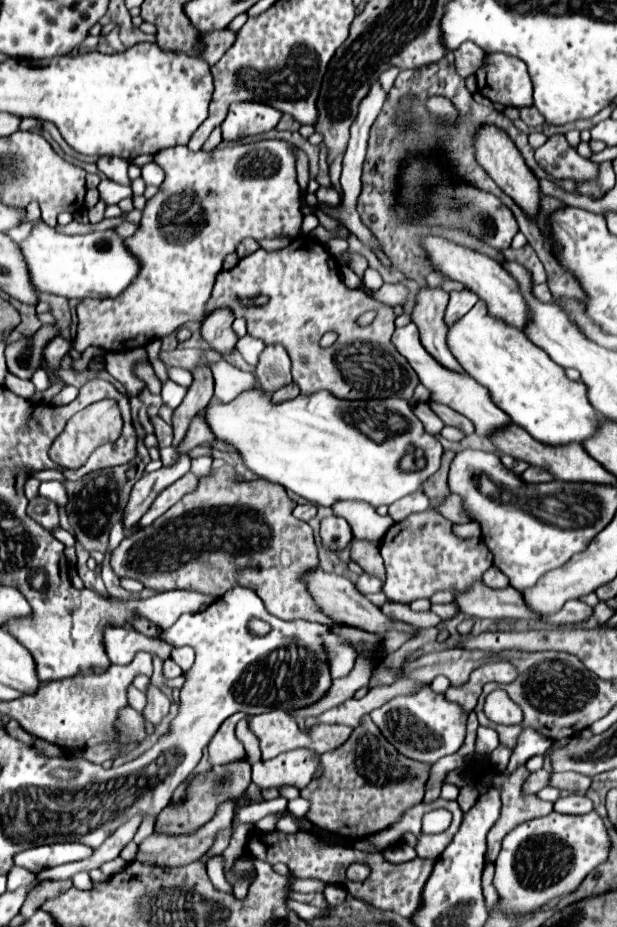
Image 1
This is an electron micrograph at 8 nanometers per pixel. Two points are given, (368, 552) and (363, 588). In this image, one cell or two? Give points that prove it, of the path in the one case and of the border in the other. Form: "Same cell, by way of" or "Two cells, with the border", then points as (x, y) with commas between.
Two cells, with the border (364, 573), (370, 574), (370, 576), (373, 576), (374, 578), (381, 580), (383, 583)

